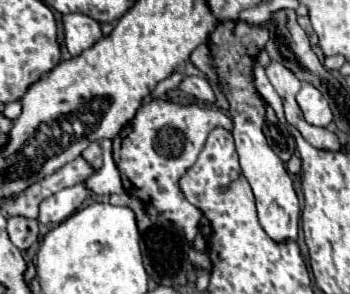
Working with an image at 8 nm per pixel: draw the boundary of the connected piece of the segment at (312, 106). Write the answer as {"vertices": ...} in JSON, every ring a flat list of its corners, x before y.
{"vertices":[[303,83,301,91,297,93,297,103,305,115,305,121,317,127,327,127,333,119,331,109,327,99,321,95,321,91,317,87,313,87,311,83]]}

